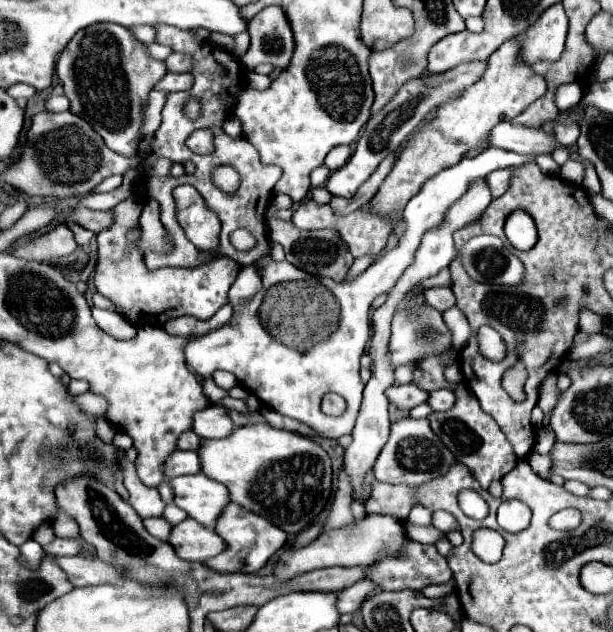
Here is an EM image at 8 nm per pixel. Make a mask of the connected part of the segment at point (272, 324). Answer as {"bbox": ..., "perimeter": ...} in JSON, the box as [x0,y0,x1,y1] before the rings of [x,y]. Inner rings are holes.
{"bbox":[185,147,533,439],"perimeter":[[[489,147],[477,157],[463,159],[431,177],[403,211],[407,229],[399,245],[349,283],[319,279],[293,267],[289,261],[267,263],[261,269],[263,289],[239,313],[233,313],[229,323],[189,341],[185,347],[187,365],[199,377],[211,377],[217,369],[233,373],[241,387],[251,391],[273,411],[309,425],[321,437],[339,439],[351,433],[365,389],[365,383],[361,383],[359,377],[359,359],[365,353],[371,335],[371,301],[395,285],[401,273],[413,263],[423,233],[443,221],[445,211],[467,191],[471,181],[485,177],[495,169],[529,161],[533,161],[533,155]],[[261,321],[265,327],[261,327]],[[329,391],[339,393],[347,401],[347,411],[339,417],[321,413],[321,397]]]}

